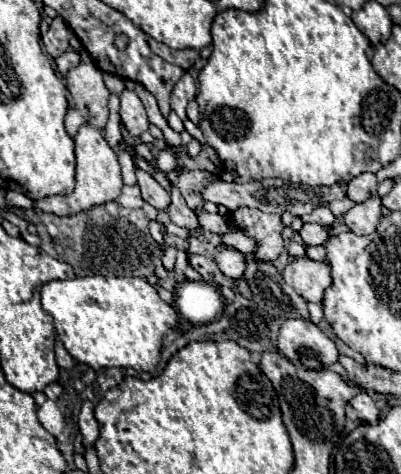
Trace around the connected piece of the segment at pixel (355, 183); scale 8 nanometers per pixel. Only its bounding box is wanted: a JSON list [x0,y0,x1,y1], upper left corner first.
[348,172,378,202]

